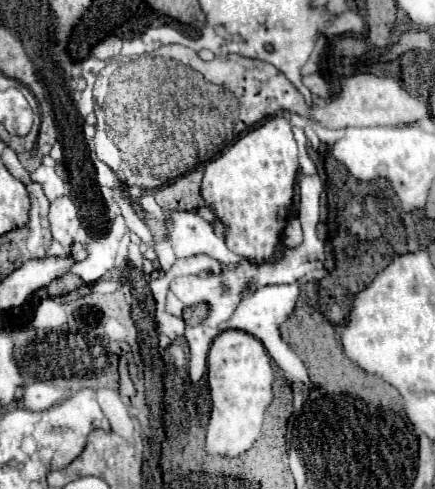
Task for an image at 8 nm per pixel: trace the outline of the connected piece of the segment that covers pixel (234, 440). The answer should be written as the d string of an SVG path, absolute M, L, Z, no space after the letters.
M224 331L214 339L207 363L212 411L206 449L212 455L238 457L254 445L264 427L264 411L274 398L272 385L276 381L276 371L272 369L272 361L262 343L243 331Z

